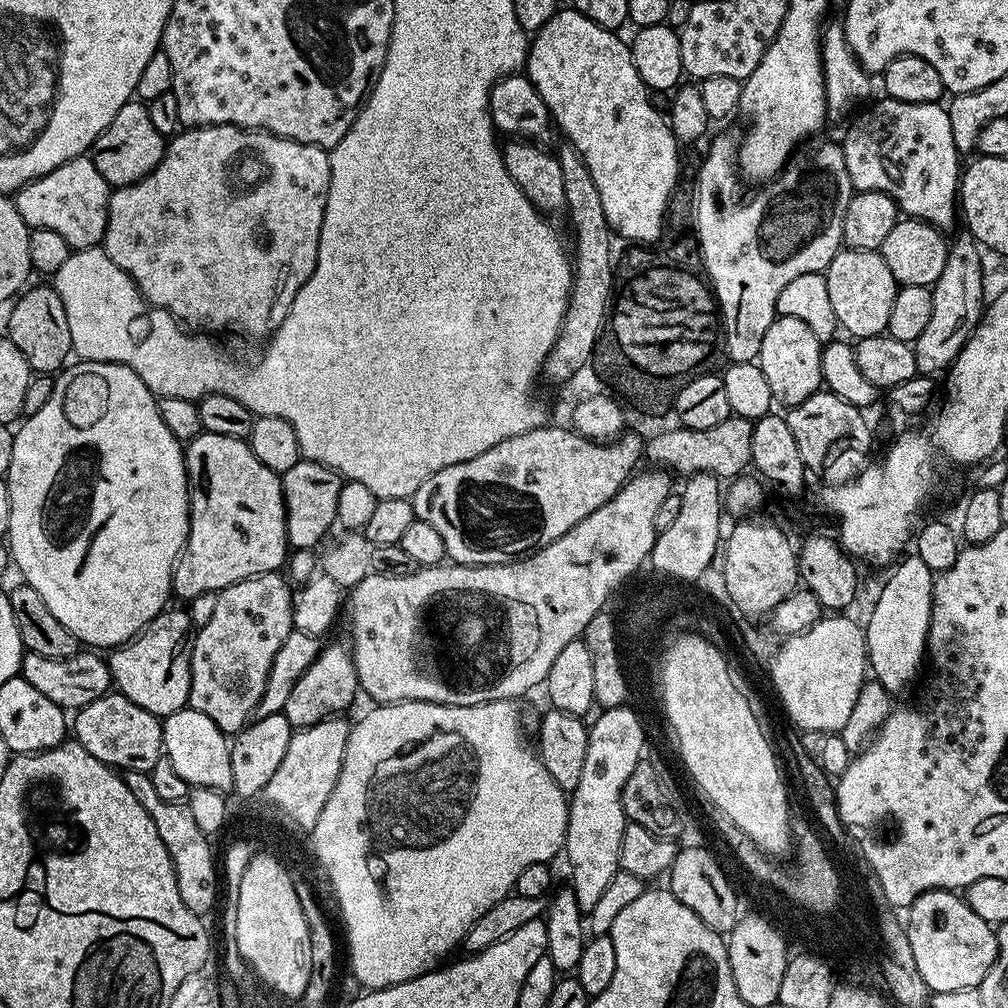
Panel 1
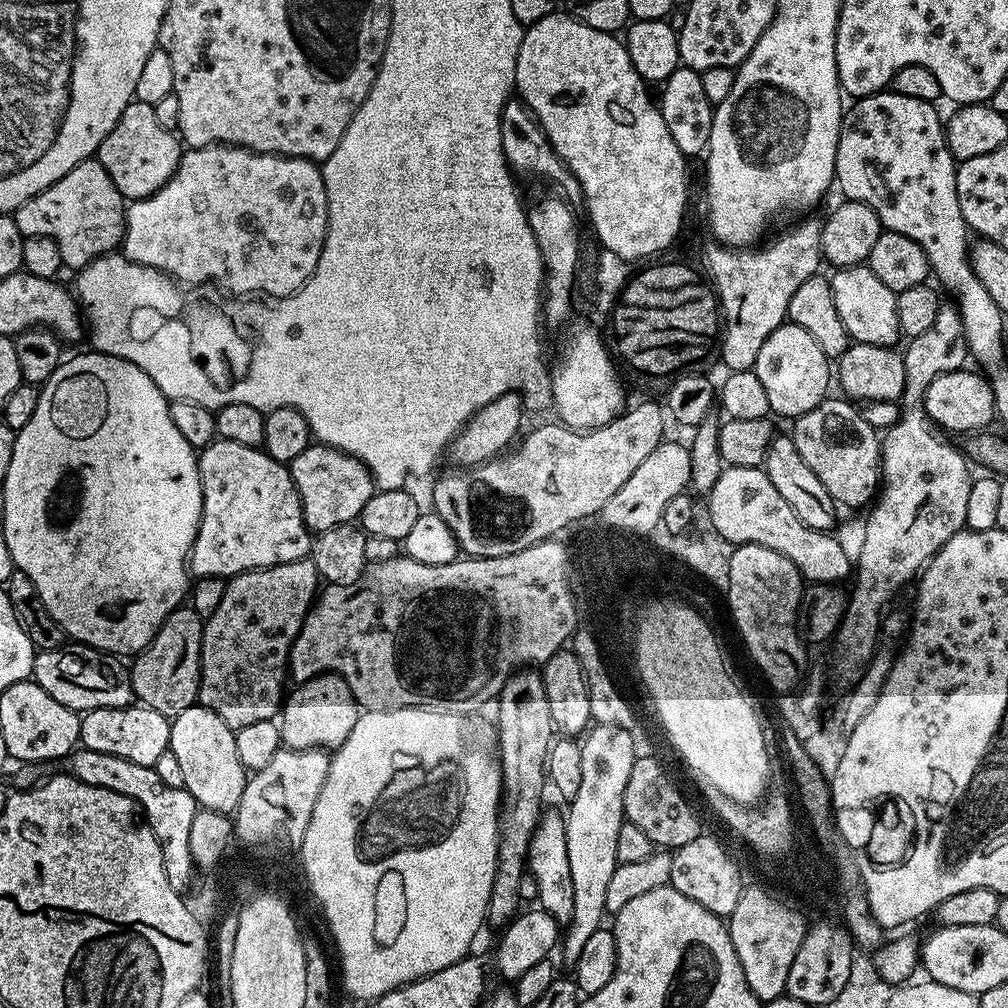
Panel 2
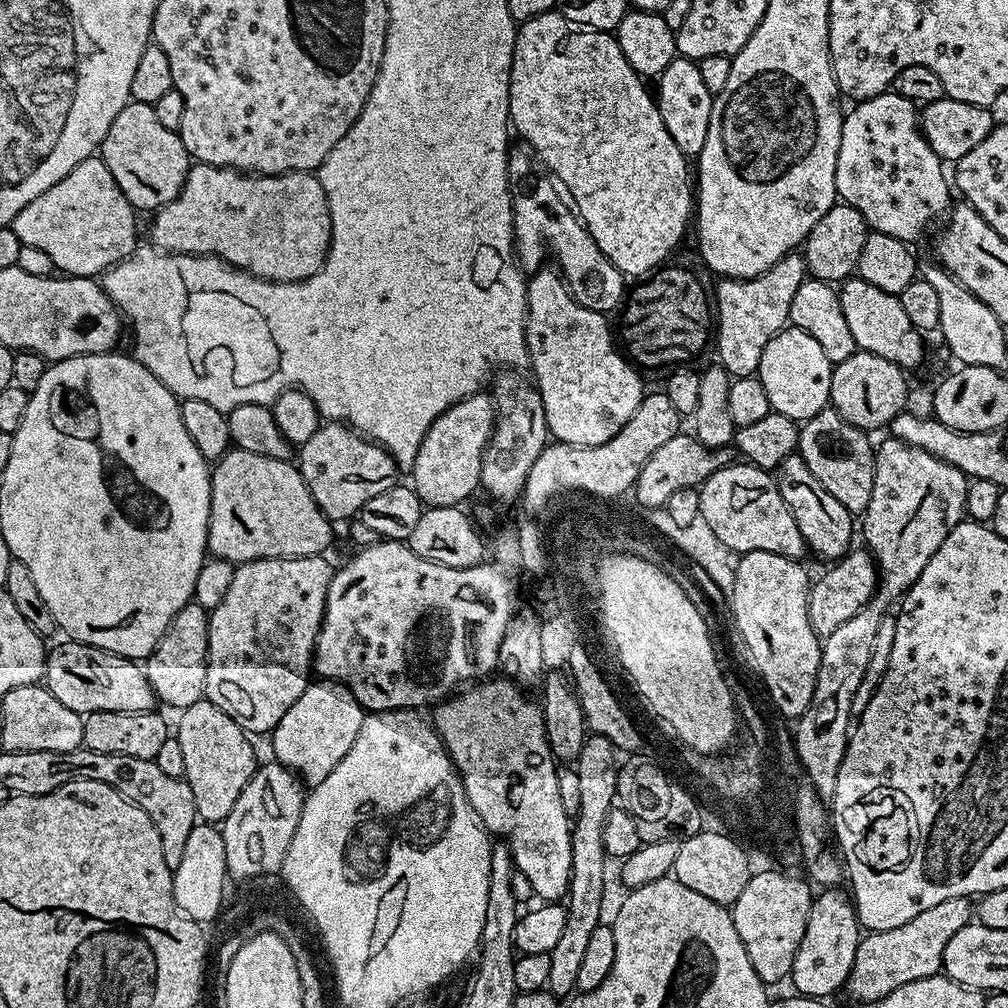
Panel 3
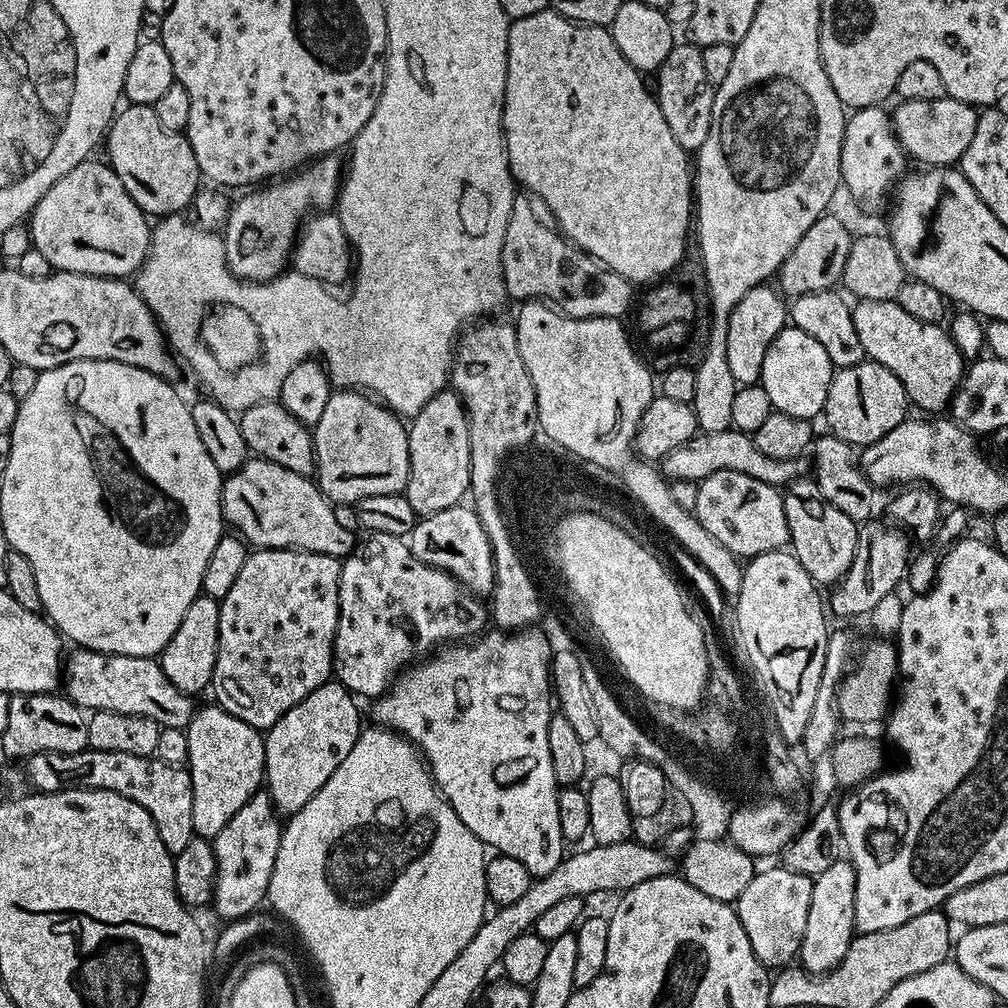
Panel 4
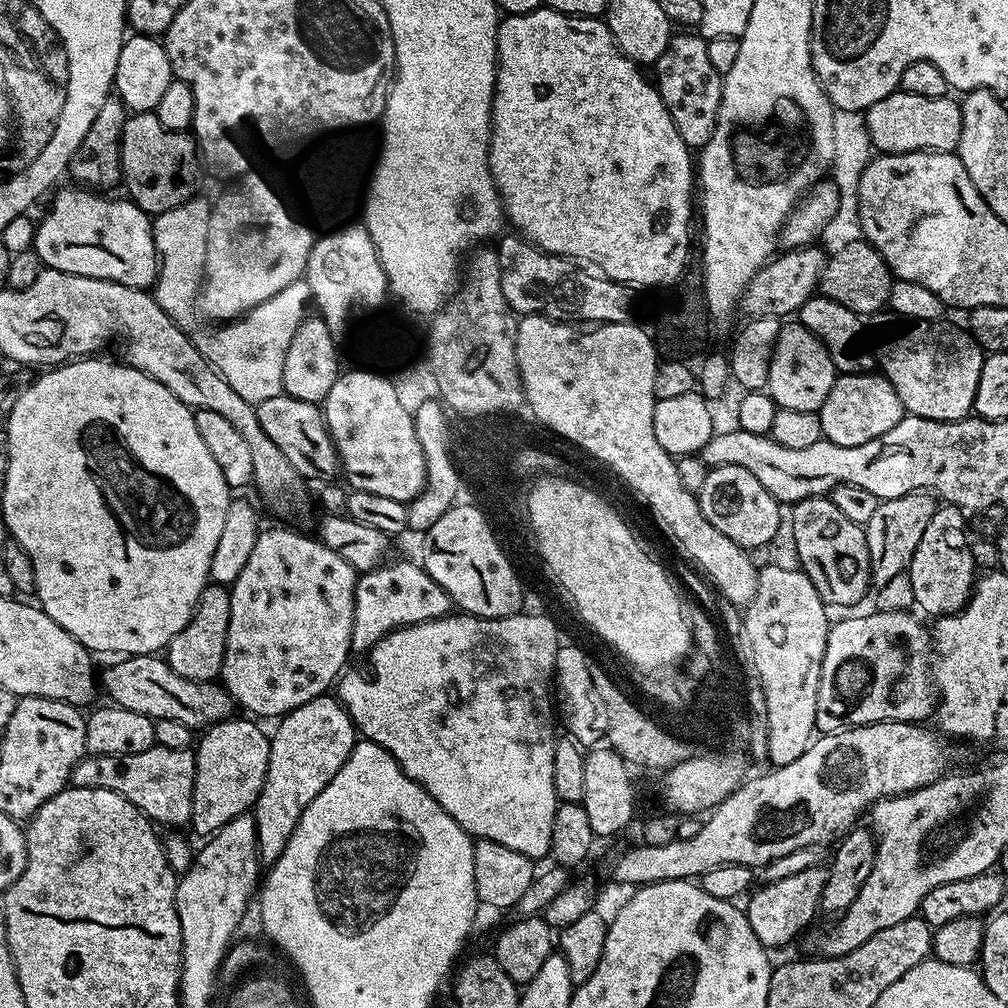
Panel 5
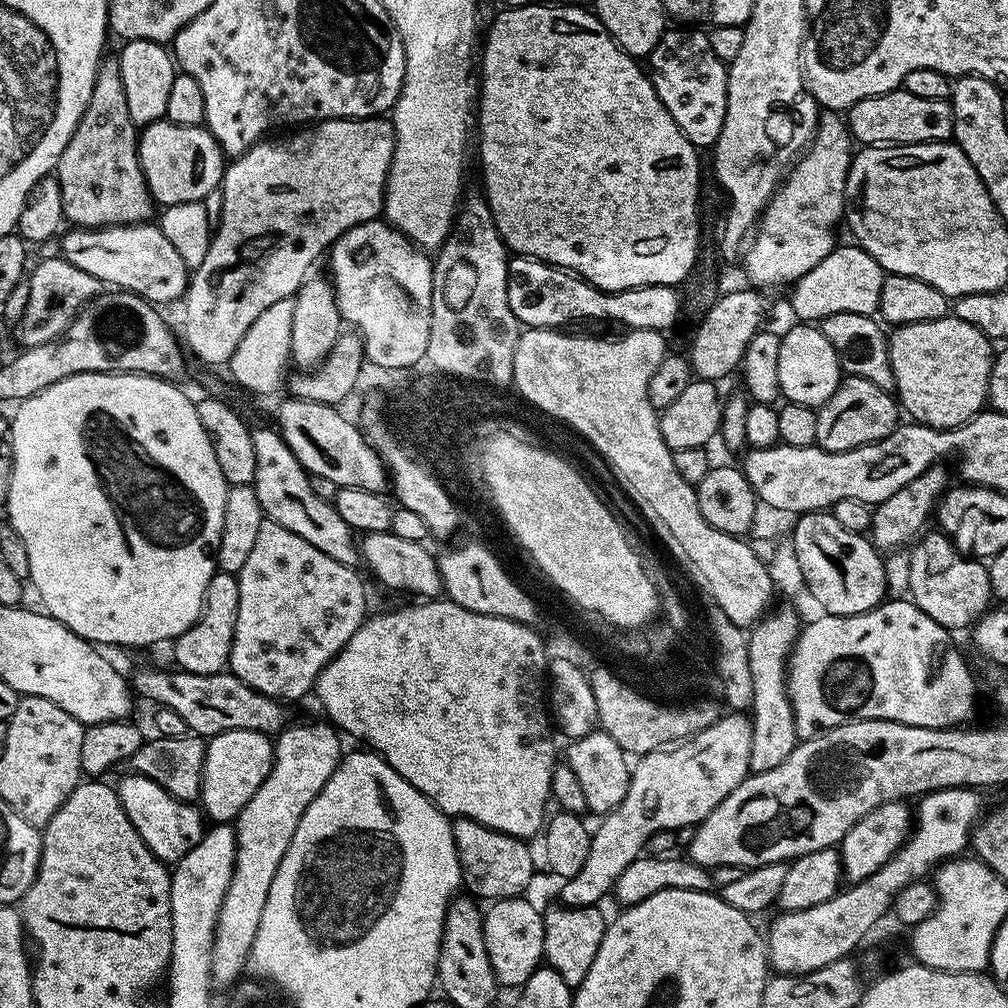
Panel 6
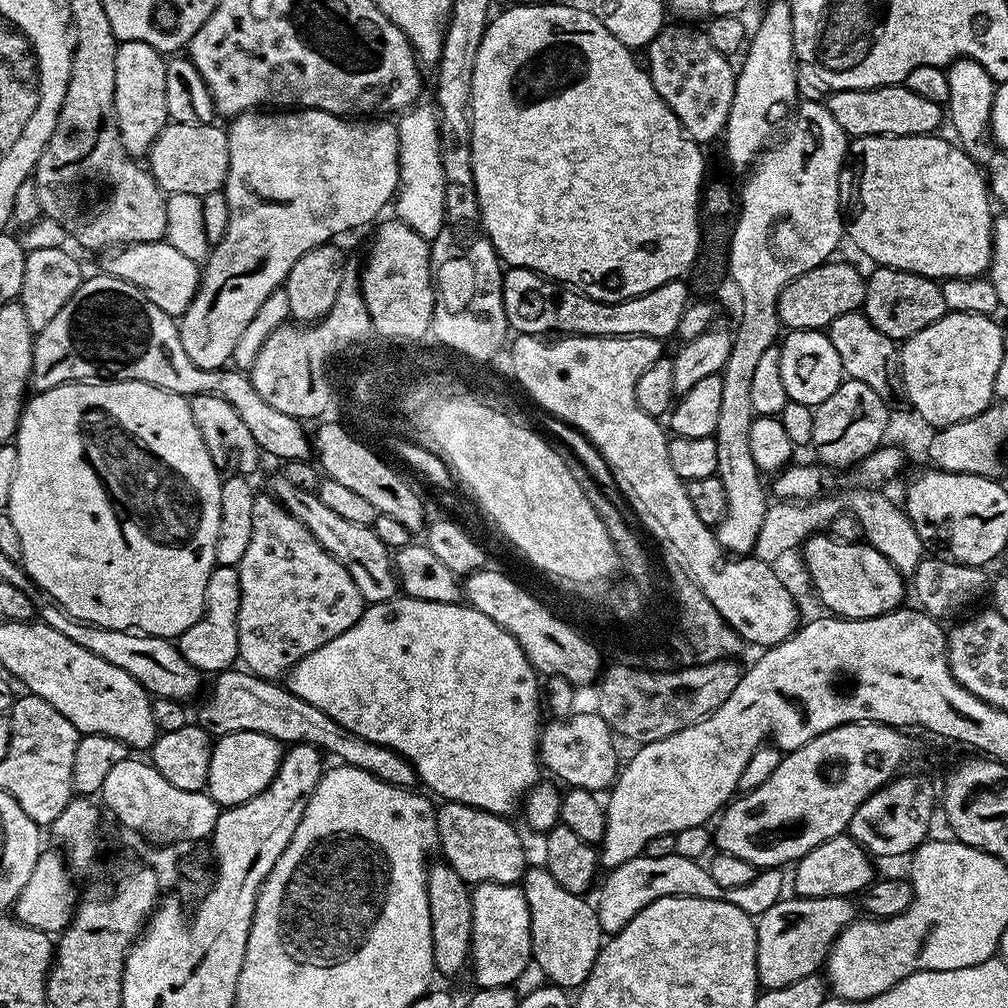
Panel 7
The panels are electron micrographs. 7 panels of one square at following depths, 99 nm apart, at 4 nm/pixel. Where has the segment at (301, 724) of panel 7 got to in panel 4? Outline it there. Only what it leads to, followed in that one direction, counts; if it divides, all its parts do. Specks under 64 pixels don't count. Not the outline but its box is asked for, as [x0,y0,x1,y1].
[62,647,194,729]

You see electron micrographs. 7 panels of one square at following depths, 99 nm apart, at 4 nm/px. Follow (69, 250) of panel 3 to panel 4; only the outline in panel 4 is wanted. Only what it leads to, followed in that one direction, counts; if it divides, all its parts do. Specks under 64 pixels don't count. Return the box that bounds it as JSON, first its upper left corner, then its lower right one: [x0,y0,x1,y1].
[30,159,150,278]

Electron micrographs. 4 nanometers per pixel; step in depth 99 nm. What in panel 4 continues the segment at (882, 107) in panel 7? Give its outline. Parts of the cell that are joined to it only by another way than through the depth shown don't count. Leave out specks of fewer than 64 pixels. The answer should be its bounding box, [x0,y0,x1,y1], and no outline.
[891,95,978,166]

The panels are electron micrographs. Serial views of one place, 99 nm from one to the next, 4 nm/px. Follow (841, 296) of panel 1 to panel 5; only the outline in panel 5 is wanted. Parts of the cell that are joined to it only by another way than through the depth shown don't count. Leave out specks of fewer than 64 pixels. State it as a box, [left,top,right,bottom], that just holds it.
[878,322,986,420]

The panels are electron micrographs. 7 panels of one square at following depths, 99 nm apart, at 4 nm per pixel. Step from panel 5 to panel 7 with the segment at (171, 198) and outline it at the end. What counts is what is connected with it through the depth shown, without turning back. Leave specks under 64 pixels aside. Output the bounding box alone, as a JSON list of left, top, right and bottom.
[146,123,228,197]

